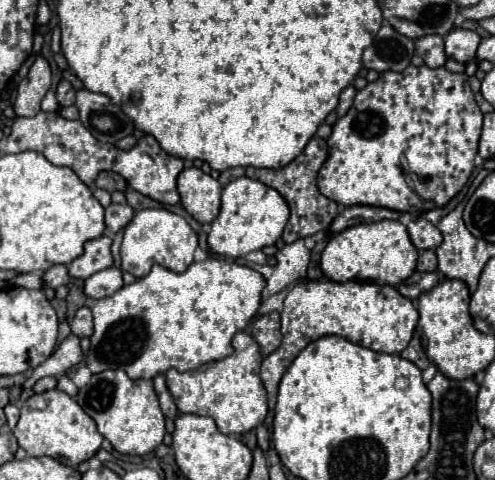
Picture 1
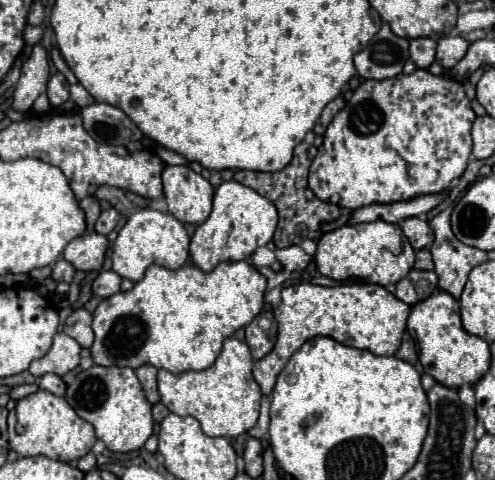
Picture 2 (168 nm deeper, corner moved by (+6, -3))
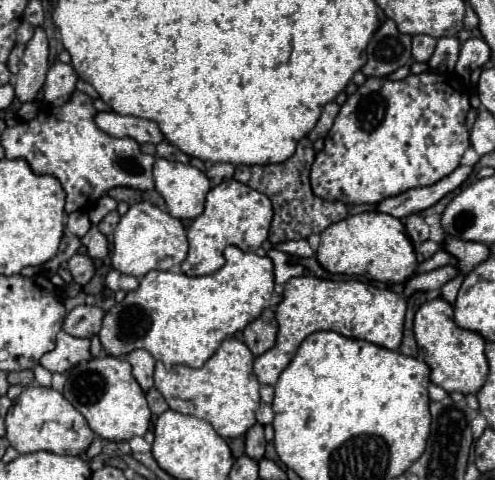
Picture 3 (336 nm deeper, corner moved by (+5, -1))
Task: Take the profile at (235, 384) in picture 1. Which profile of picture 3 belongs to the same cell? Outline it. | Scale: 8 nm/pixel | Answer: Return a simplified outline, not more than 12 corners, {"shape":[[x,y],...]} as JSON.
{"shape":[[230,337],[200,369],[158,361],[172,411],[234,439],[256,423],[254,355]]}

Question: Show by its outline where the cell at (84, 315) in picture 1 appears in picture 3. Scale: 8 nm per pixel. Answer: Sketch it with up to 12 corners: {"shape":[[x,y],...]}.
{"shape":[[80,305],[64,319],[64,331],[92,337],[106,315],[100,307]]}

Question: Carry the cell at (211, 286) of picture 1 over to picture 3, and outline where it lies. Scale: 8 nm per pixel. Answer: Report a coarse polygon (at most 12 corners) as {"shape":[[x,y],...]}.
{"shape":[[268,255],[150,271],[104,317],[110,355],[202,367],[268,305]]}

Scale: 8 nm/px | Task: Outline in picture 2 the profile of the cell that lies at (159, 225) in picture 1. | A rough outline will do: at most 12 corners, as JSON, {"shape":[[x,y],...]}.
{"shape":[[133,213],[113,243],[113,271],[143,279],[179,269],[189,235],[171,215]]}

